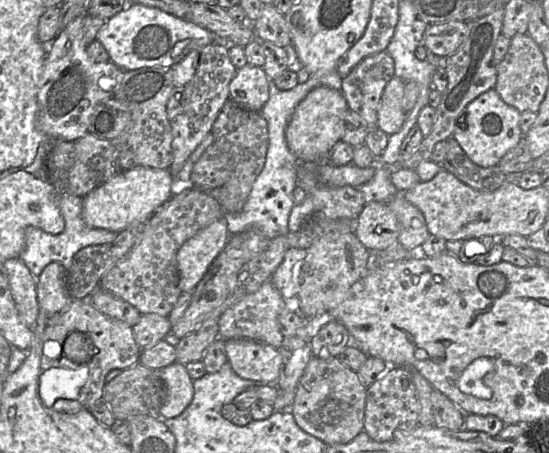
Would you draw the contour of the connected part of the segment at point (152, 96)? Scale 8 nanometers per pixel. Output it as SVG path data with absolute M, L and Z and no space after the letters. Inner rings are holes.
M145 67L126 71L116 86L113 97L129 108L130 124L122 134L113 139L100 139L89 132L74 140L74 161L65 190L84 197L111 177L137 166L169 169L173 161L173 136L167 104L174 93L172 67Z

